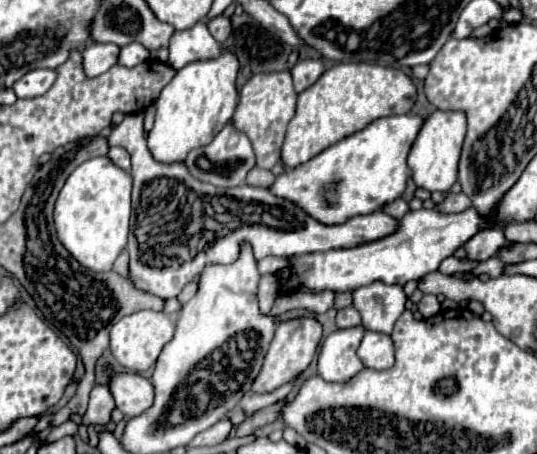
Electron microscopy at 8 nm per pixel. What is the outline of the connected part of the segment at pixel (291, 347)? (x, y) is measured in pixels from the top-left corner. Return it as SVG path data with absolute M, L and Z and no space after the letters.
M292 319L292 321L282 321L276 329L276 335L270 343L270 349L264 357L264 365L254 379L252 391L254 393L272 393L274 389L282 387L284 383L294 381L314 359L316 349L322 339L322 325L316 319Z

